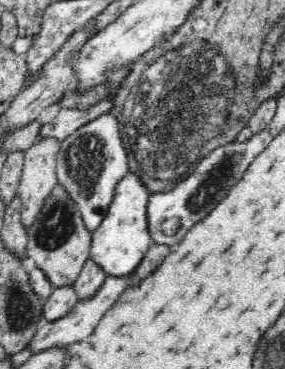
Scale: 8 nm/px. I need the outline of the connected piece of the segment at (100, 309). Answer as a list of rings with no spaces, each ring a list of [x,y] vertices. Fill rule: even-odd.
[[[134,273],[127,276],[112,276],[108,274],[97,293],[91,298],[78,300],[76,305],[68,312],[68,315],[54,321],[48,321],[43,317],[38,323],[38,331],[36,331],[28,346],[36,353],[54,346],[69,347],[70,344],[85,340],[96,329],[106,311],[118,301],[118,297],[135,282]]]

